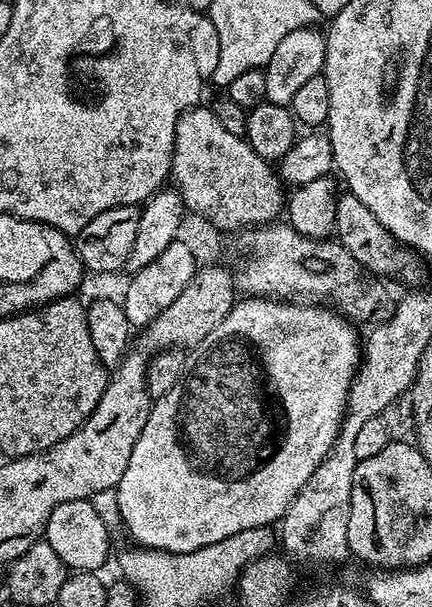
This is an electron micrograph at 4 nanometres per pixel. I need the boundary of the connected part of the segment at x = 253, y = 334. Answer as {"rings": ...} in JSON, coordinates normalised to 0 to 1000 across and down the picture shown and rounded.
{"rings":[[[581,488],[556,496],[539,502],[523,527],[514,527],[514,534],[505,534],[505,540],[495,540],[495,547],[486,547],[477,560],[433,578],[426,611],[412,633],[403,633],[403,639],[394,639],[384,652],[354,661],[338,705],[329,705],[329,718],[319,718],[310,745],[301,745],[301,764],[292,764],[292,778],[269,799],[269,822],[285,871],[296,871],[296,880],[315,891],[308,895],[317,901],[382,906],[396,913],[449,909],[486,896],[505,896],[505,890],[523,890],[523,883],[542,883],[563,873],[600,867],[627,868],[646,862],[671,837],[681,817],[690,817],[699,797],[718,791],[727,771],[759,748],[787,710],[787,697],[796,692],[796,674],[806,664],[806,641],[824,618],[838,582],[838,557],[836,552],[824,552],[824,544],[815,539],[822,535],[794,517],[748,501],[688,501],[676,494]]]}

